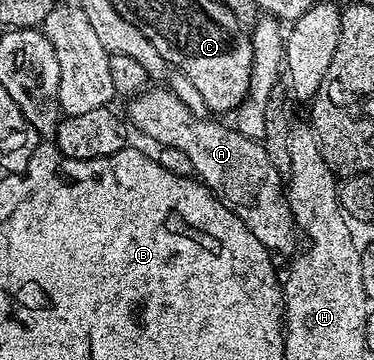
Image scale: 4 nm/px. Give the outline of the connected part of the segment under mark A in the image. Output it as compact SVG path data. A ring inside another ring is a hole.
M150 87L140 96L134 96L128 101L128 123L134 129L137 127L147 139L154 140L155 145L171 147L174 153L191 158L191 166L196 179L207 185L217 200L223 202L223 206L227 206L227 210L234 212L245 223L247 230L251 230L251 234L255 234L255 238L259 238L259 242L263 242L263 246L269 249L270 253L278 254L277 252L289 251L292 253L298 247L296 244L297 236L299 240L299 229L293 220L292 210L289 208L289 197L283 184L281 188L281 176L277 173L277 168L273 165L268 150L264 148L266 145L245 137L228 123L227 125L216 124L213 121L216 119L191 114L191 110L187 110L187 106L183 106L183 102L179 102L179 98L174 92L168 91L164 87L161 87L162 89L152 88Z

